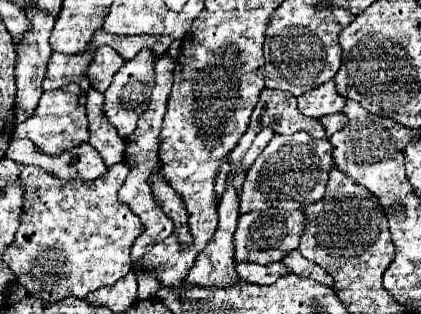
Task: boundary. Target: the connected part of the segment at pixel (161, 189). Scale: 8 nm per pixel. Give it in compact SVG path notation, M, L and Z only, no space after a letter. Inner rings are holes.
M156 174L152 176L152 192L154 192L154 198L164 206L164 212L174 220L174 226L176 226L176 234L180 234L180 242L184 242L184 246L188 246L190 238L188 238L188 226L186 226L186 210L184 210L184 204L180 202L180 196L168 186L168 182Z

